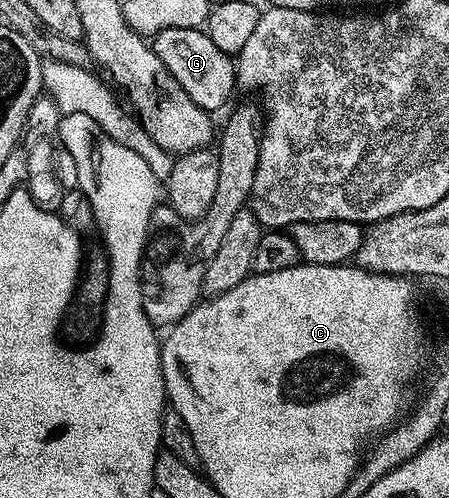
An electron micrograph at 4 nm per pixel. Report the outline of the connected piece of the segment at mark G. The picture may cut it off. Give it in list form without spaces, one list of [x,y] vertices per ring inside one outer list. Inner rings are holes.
[[[203,28],[164,29],[151,38],[150,44],[158,59],[162,59],[168,74],[179,82],[182,91],[186,91],[198,107],[209,111],[220,109],[238,89],[233,58],[214,47],[214,39],[210,39]]]

